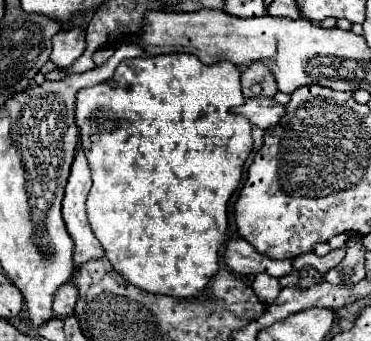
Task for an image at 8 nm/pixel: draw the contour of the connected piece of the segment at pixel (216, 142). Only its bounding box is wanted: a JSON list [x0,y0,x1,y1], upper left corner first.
[76,54,252,298]

